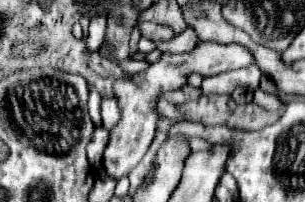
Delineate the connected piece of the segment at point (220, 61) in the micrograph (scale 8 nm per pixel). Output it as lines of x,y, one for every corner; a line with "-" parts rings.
197,42
197,46
191,52
185,52
185,54
163,52
161,58
155,64
151,64
147,70
135,76
129,76
127,80
115,80
113,94
121,110
121,118
109,130
109,142
103,152
103,168
107,176
113,180
121,180
123,176
129,176
129,172
141,162
141,158
149,150
155,138
157,120
159,120
159,112
155,108
159,94
183,88
191,74
217,76
221,72
245,68
251,64
253,64
253,58
249,58
249,52
243,50
243,46
221,46
215,42

